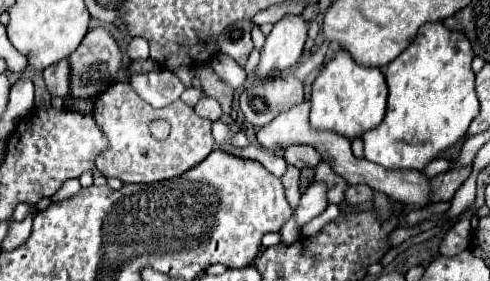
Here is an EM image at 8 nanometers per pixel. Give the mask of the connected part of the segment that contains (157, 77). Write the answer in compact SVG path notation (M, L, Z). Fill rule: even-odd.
M165 68L147 72L147 74L137 74L131 76L131 86L133 90L153 108L163 108L169 106L171 102L175 102L181 92L185 90L185 86L181 84L181 80Z

